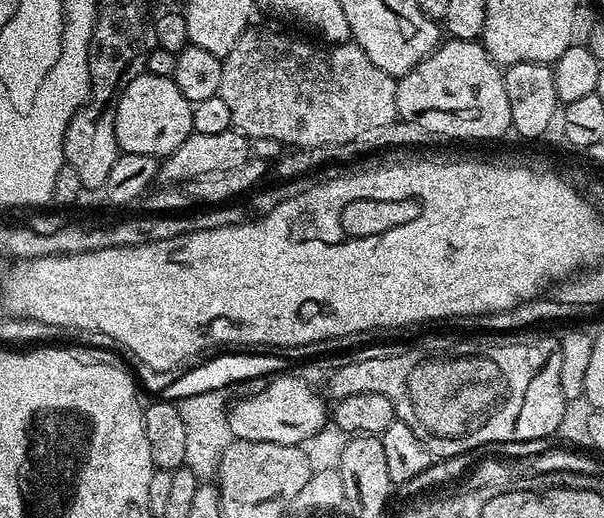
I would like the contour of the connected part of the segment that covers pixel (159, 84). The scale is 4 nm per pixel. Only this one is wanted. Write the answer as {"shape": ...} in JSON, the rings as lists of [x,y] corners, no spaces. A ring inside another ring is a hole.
{"shape":[[[143,74],[121,89],[114,110],[118,147],[128,154],[148,154],[165,158],[178,149],[194,131],[192,105],[168,76]]]}

